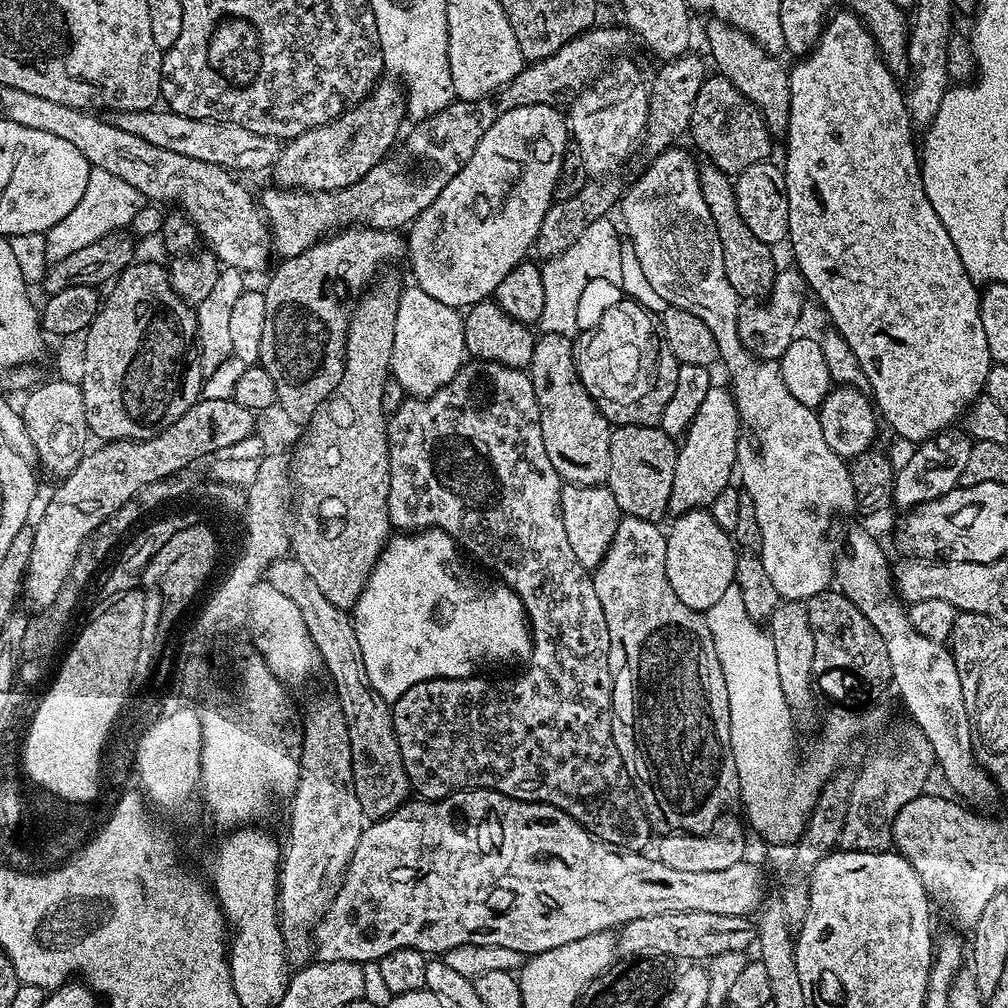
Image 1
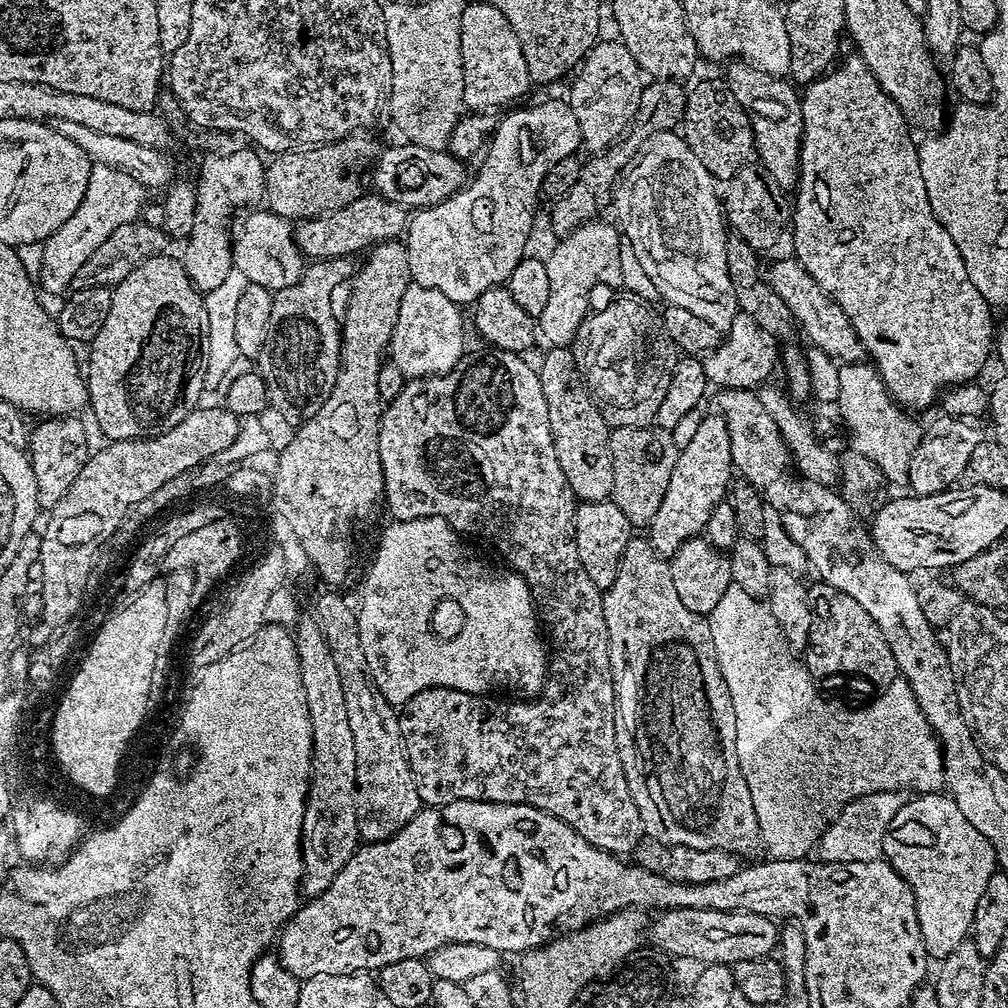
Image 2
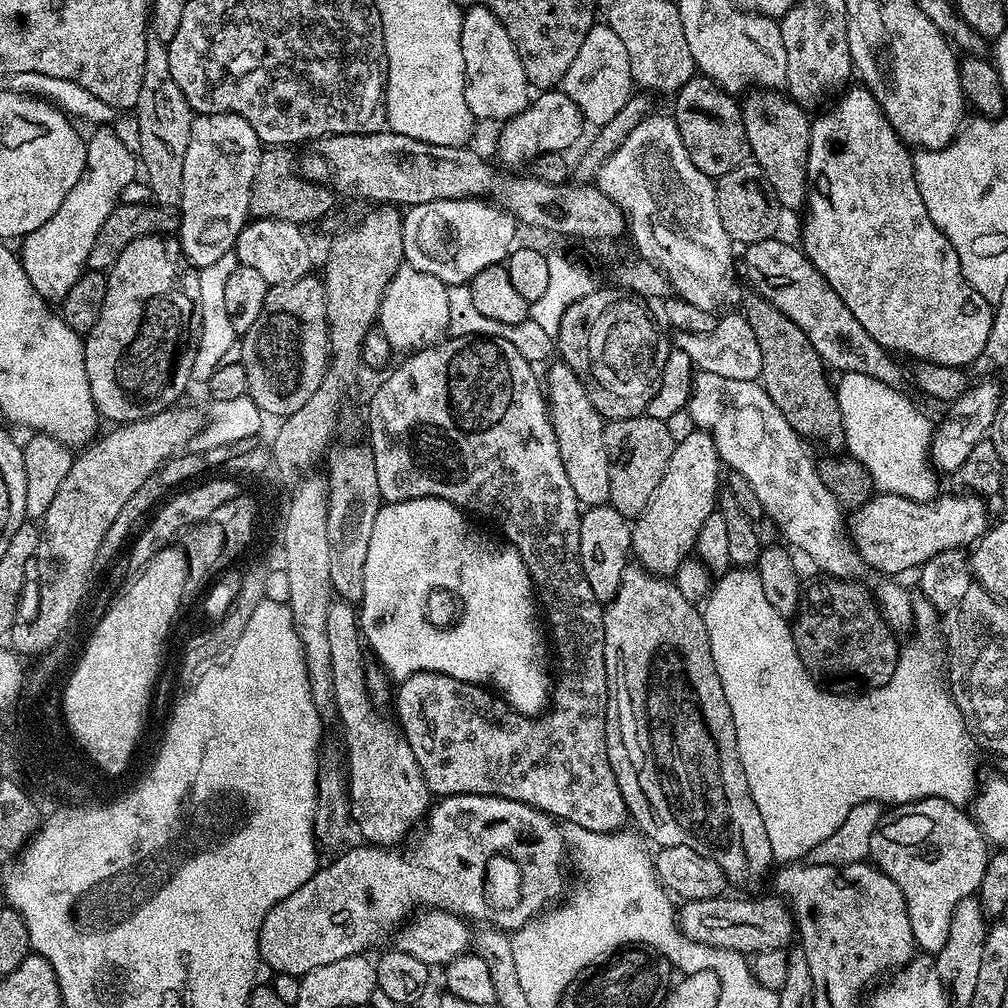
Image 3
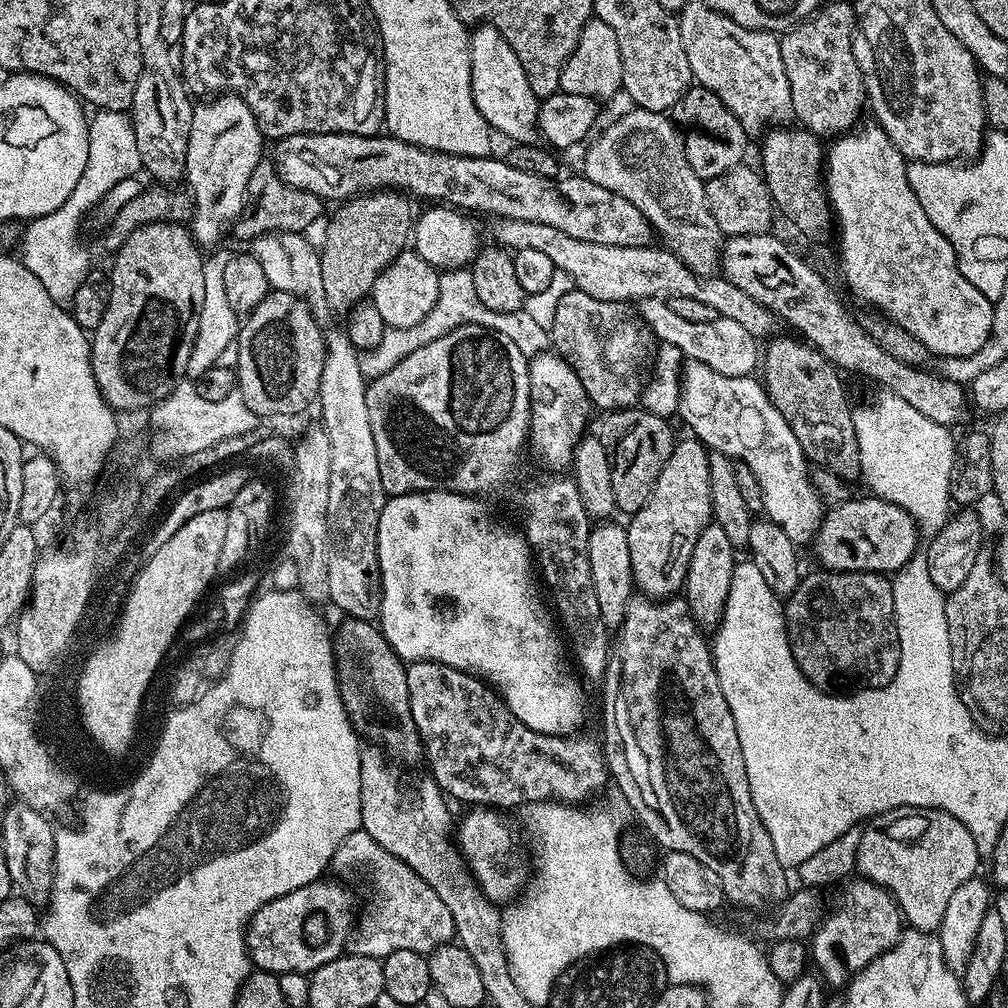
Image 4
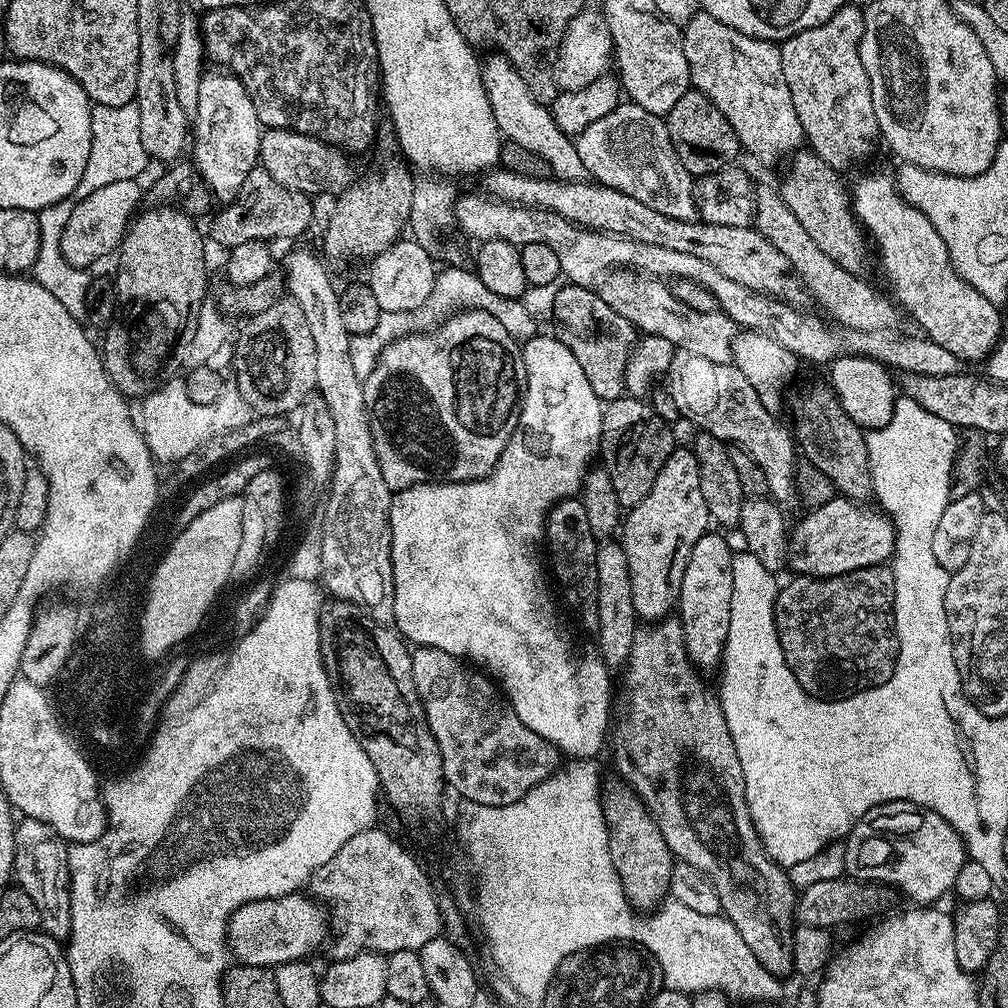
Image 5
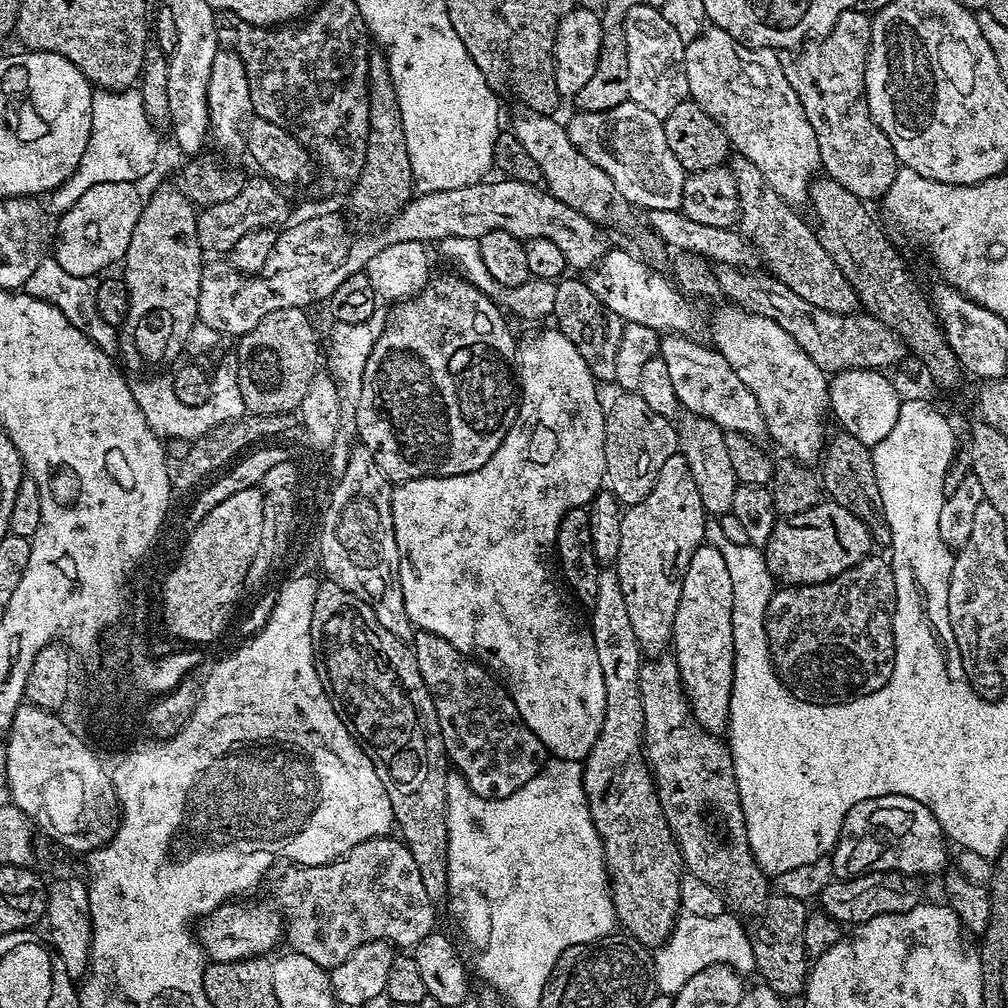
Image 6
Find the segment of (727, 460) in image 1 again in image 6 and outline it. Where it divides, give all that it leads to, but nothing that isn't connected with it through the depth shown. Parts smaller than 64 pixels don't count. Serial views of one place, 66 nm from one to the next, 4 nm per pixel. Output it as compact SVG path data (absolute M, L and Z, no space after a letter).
M679 454L666 458L662 470L658 470L658 478L654 482L650 494L646 494L646 498L642 498L642 502L627 505L623 509L623 513L622 546L618 549L618 558L614 562L614 571L622 586L622 598L626 602L626 611L630 617L630 626L634 628L634 638L638 638L641 653L645 657L651 658L661 655L672 643L674 614L678 610L678 598L682 598L682 578L686 574L686 566L690 566L690 558L694 558L694 550L699 548L706 540L706 513L702 506L702 498L698 494L698 486L694 486L694 474L690 474L690 466L686 466L686 458Z

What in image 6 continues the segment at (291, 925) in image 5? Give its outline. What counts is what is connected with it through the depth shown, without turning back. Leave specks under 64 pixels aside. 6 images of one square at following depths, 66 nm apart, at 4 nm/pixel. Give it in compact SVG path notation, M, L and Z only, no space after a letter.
M244 902L220 904L209 916L203 917L204 929L199 929L198 939L207 959L213 964L255 960L258 956L268 956L275 953L281 947L279 944L285 939L284 917L275 903L240 903Z

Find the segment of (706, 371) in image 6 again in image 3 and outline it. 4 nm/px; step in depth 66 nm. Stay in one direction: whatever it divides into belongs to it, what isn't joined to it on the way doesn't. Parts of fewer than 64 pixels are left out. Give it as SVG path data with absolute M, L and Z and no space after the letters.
M697 371L692 378L692 393L688 399L686 416L693 420L695 427L701 432L708 432L712 435L714 446L720 455L721 465L725 469L742 474L742 478L746 478L746 482L750 482L750 490L754 490L754 494L758 498L758 502L762 502L764 507L764 515L770 521L776 523L776 528L789 540L787 543L793 549L797 548L800 552L805 552L818 567L821 568L823 575L828 578L838 580L856 580L860 578L863 572L866 572L866 565L863 558L858 554L858 550L852 546L852 538L849 529L846 527L846 516L842 511L838 501L834 498L834 494L830 494L830 490L826 490L826 486L822 486L822 478L816 469L817 461L812 460L812 456L807 452L805 441L790 426L790 422L786 422L786 418L782 418L782 410L778 410L778 406L774 406L774 402L770 402L770 394L766 394L764 385L755 380L739 380L738 378L721 378L719 374L710 374L709 372Z

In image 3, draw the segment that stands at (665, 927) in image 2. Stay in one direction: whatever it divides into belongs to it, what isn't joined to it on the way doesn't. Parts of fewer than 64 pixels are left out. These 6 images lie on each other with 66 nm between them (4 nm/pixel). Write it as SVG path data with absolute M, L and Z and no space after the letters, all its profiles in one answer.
M721 894L709 900L681 903L678 908L680 930L694 942L741 954L755 954L775 948L787 949L794 940L794 917L791 907L783 899L772 896L765 900L727 900L727 895Z

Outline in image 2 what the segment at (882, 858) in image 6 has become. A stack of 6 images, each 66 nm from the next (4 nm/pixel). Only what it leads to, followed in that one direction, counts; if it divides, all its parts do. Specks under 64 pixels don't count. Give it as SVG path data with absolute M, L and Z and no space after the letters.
M925 792L911 798L905 799L898 814L890 818L890 826L882 838L883 859L887 860L890 866L894 866L894 870L898 870L898 874L910 886L918 910L918 930L922 930L922 942L929 957L939 962L948 957L956 947L956 932L962 931L963 928L965 931L966 928L966 910L973 907L974 901L980 897L981 887L998 868L995 863L990 862L988 840L982 838L978 830L970 826L970 822L966 822L962 810L958 810L951 796L940 792Z

